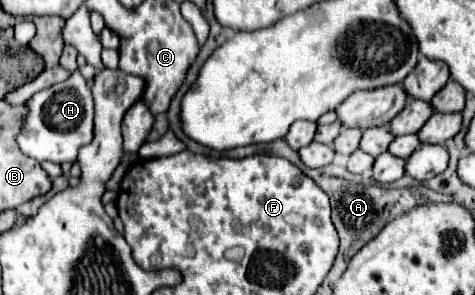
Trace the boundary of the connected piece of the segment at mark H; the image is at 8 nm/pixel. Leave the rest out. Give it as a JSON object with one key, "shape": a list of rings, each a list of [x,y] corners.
{"shape":[[[74,71],[66,81],[38,91],[26,101],[28,115],[24,129],[18,135],[18,145],[24,155],[36,161],[64,163],[76,161],[78,149],[88,145],[94,137],[94,97],[86,79]]]}

